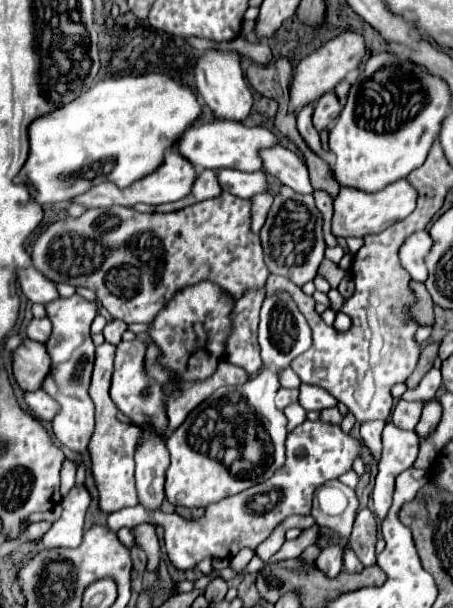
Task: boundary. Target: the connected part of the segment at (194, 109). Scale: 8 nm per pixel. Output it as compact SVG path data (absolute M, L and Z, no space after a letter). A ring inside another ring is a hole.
M164 73L102 79L70 105L38 117L30 125L30 155L24 169L20 171L18 181L24 181L30 187L32 197L40 205L78 197L80 193L86 193L92 185L98 185L106 179L120 187L128 187L140 181L140 177L154 173L162 165L164 153L172 149L176 141L180 141L184 131L194 125L200 115L202 105L198 103L198 93L190 85L174 81ZM108 163L112 165L110 173L104 169Z

